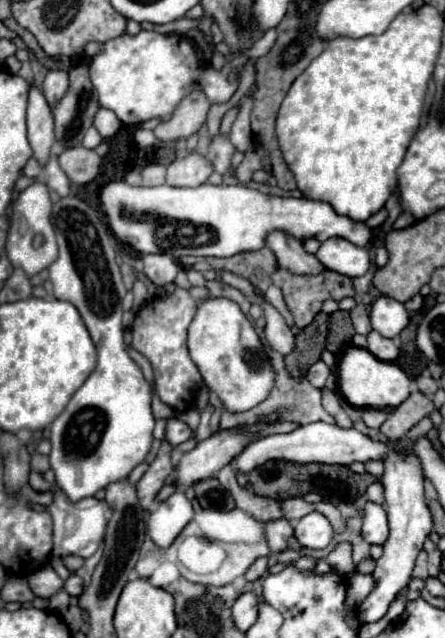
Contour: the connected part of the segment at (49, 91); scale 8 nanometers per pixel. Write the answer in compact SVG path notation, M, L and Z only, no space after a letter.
M49 70L47 78L43 82L43 94L47 98L47 104L53 108L67 92L69 88L69 80L67 80L67 72L61 70Z

